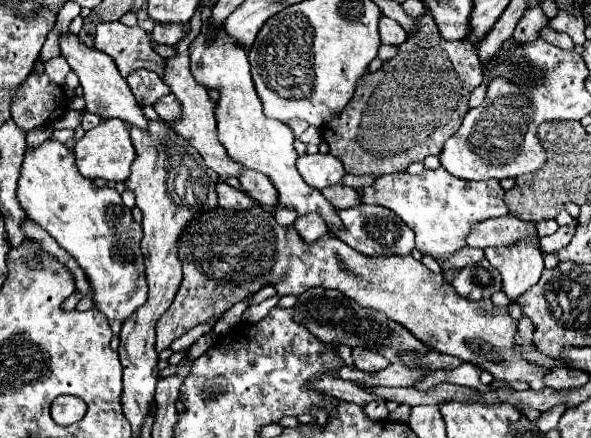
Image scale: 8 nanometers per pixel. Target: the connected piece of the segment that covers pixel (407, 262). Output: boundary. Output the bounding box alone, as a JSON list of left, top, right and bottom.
[155,205,551,389]

